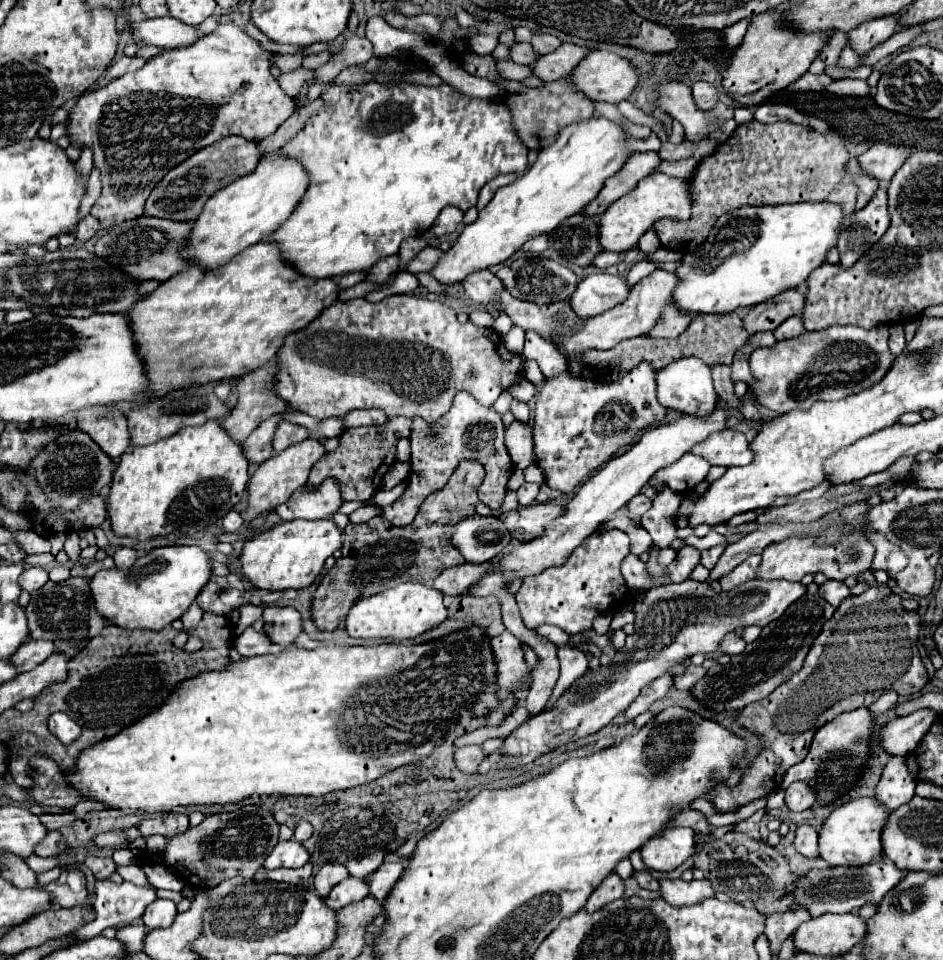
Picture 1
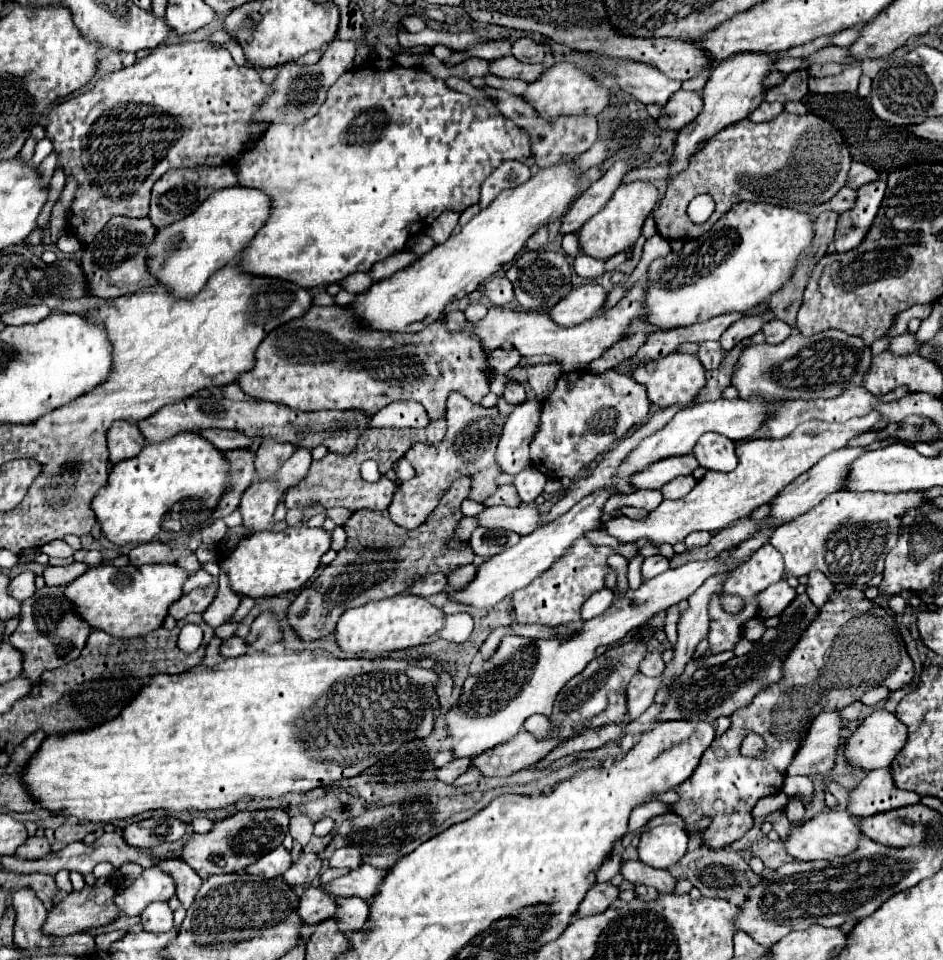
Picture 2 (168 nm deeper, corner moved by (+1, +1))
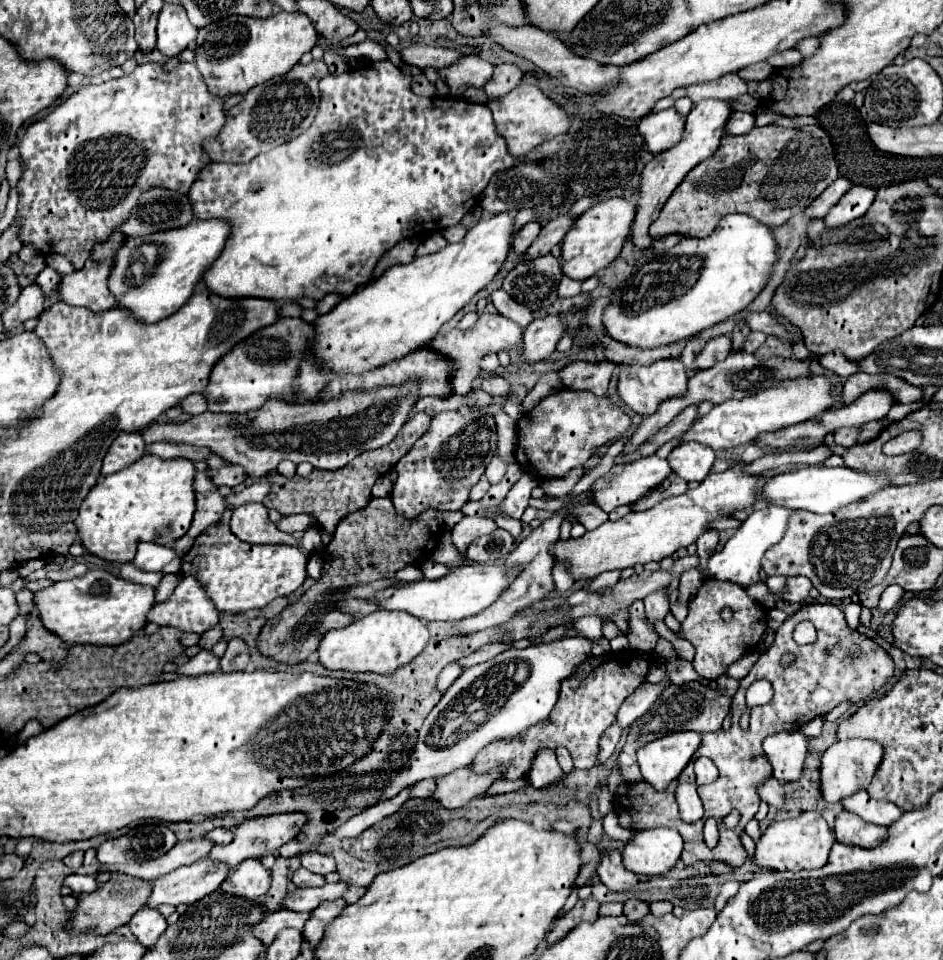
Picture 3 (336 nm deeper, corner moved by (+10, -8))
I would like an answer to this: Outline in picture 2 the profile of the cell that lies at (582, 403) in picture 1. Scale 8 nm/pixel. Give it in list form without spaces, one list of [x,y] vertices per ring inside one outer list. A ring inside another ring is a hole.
[[[612,369],[604,371],[602,375],[594,375],[588,371],[564,373],[556,383],[554,393],[550,393],[542,401],[540,427],[530,443],[532,465],[548,477],[572,479],[580,469],[588,467],[598,455],[602,455],[614,441],[622,439],[634,425],[640,425],[642,421],[646,421],[648,411],[650,411],[650,401],[646,397],[644,387],[640,387],[640,383],[636,383],[630,375],[622,375]]]

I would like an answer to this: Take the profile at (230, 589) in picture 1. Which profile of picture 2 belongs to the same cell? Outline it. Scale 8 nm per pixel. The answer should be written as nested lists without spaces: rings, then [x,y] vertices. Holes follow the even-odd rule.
[[[196,571],[188,577],[188,581],[184,581],[184,591],[192,591],[192,589],[200,589],[200,587],[208,587],[212,583],[212,577],[206,571]]]

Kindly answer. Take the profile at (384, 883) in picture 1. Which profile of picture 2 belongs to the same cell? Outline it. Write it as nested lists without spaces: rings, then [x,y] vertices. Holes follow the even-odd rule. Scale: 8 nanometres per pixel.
[[[360,865],[358,869],[350,871],[348,875],[332,879],[326,885],[326,891],[334,897],[356,895],[356,897],[362,897],[364,901],[370,901],[374,897],[374,893],[378,891],[378,885],[382,883],[384,873],[386,871],[382,871],[382,869],[374,869],[370,865]]]

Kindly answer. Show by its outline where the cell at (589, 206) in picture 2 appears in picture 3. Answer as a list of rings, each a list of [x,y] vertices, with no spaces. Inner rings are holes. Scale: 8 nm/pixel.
[[[563,214],[563,216],[557,216],[553,218],[551,222],[547,222],[543,228],[541,228],[541,234],[539,238],[531,244],[531,248],[527,250],[527,258],[539,258],[539,256],[545,256],[551,252],[553,246],[561,244],[565,234],[571,230],[571,226],[575,224],[575,216],[569,216],[569,214]]]

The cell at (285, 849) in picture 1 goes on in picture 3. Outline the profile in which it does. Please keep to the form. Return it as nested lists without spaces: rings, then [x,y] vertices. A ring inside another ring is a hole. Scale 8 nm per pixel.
[[[243,860],[231,876],[221,884],[221,890],[227,894],[237,894],[249,900],[263,896],[271,886],[271,870],[265,868],[259,860]]]

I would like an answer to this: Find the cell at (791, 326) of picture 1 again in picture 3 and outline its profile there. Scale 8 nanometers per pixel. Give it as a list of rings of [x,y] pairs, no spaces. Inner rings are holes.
[[[751,332],[751,334],[747,336],[747,342],[743,344],[743,350],[747,350],[747,352],[757,352],[757,350],[763,346],[763,342],[765,342],[763,332]]]

